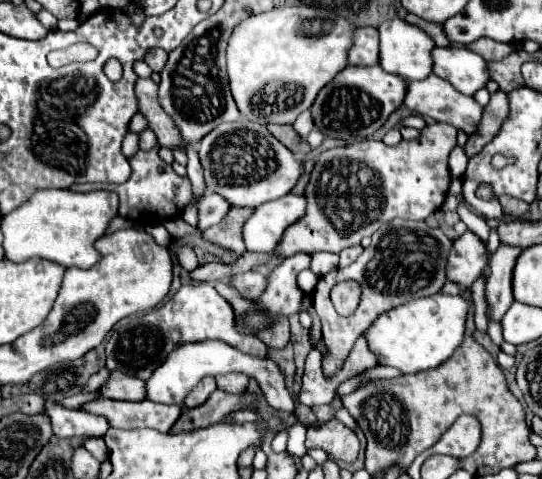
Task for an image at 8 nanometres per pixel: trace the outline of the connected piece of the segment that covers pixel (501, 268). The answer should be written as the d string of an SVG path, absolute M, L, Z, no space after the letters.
M501 245L491 255L491 275L487 277L485 287L485 301L487 301L487 313L493 321L501 321L505 311L513 303L513 291L511 291L511 273L515 267L515 261L519 257L519 249L513 249L509 245Z

